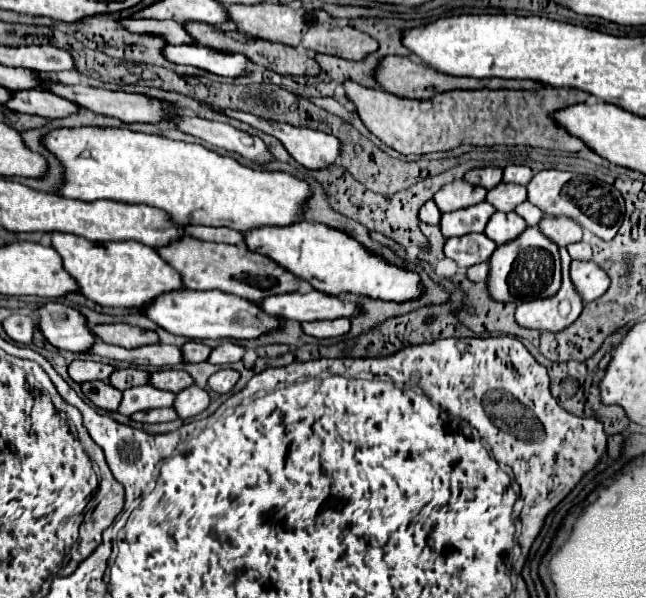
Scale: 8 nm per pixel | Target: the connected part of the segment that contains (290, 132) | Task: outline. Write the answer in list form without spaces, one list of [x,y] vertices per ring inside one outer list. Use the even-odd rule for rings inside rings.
[[[216,108],[216,110],[230,118],[246,122],[260,132],[272,134],[274,138],[278,138],[284,144],[288,154],[298,164],[302,164],[310,170],[326,168],[326,166],[334,164],[340,156],[340,142],[332,134],[324,134],[320,130],[310,130],[310,128],[296,128],[296,126],[280,124],[280,122],[270,124],[264,118],[258,118],[254,114],[240,112],[240,110],[220,110],[220,108]]]

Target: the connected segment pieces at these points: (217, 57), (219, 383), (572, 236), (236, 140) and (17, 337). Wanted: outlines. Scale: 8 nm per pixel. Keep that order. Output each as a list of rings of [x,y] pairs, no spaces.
[[[168,44],[164,48],[164,56],[170,62],[176,64],[190,64],[196,66],[200,70],[208,70],[212,74],[218,76],[226,76],[226,78],[240,78],[248,74],[248,64],[250,58],[246,58],[244,54],[230,54],[230,52],[220,52],[208,46],[172,46]]]
[[[224,368],[224,370],[216,372],[216,374],[208,380],[208,386],[210,386],[214,392],[218,392],[218,394],[226,394],[226,392],[230,392],[230,390],[234,388],[234,384],[238,382],[238,378],[240,378],[240,374],[238,374],[236,370]]]
[[[544,216],[540,220],[540,230],[554,240],[558,246],[568,246],[572,242],[580,242],[582,240],[582,226],[572,220],[572,218],[564,218],[564,216]]]
[[[174,114],[172,120],[176,122],[176,128],[180,132],[206,140],[212,146],[224,148],[228,152],[238,152],[244,158],[254,160],[254,162],[270,162],[272,160],[272,154],[268,152],[268,148],[264,146],[264,142],[258,136],[236,130],[228,124],[202,120],[198,116],[186,116],[186,114]]]
[[[12,314],[4,322],[4,332],[18,344],[30,344],[32,334],[34,334],[34,322],[26,314]]]

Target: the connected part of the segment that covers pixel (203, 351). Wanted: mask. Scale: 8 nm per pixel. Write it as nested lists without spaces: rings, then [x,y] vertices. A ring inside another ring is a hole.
[[[186,342],[182,348],[182,356],[184,356],[184,362],[186,364],[196,364],[196,362],[204,362],[204,360],[208,360],[208,356],[210,356],[210,348],[206,346],[206,344],[202,344],[202,342]]]

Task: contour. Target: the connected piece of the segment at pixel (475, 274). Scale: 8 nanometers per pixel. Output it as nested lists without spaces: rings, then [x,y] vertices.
[[[482,262],[482,264],[468,268],[468,278],[472,282],[484,282],[488,278],[488,262]]]

